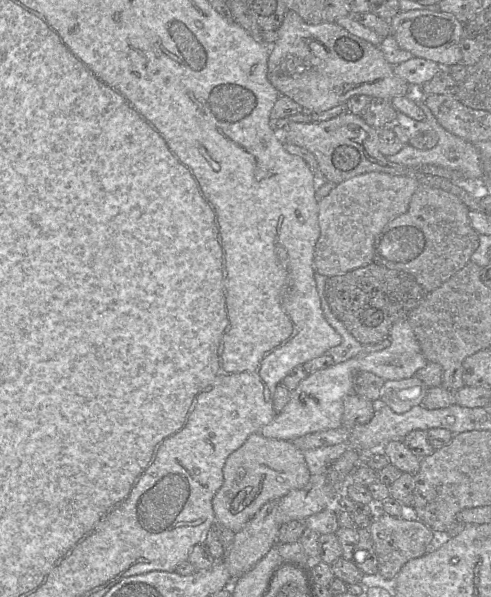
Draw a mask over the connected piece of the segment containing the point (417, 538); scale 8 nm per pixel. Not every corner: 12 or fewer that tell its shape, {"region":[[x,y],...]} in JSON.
{"region":[[378,511],[368,529],[378,575],[394,581],[437,544],[408,512]]}

